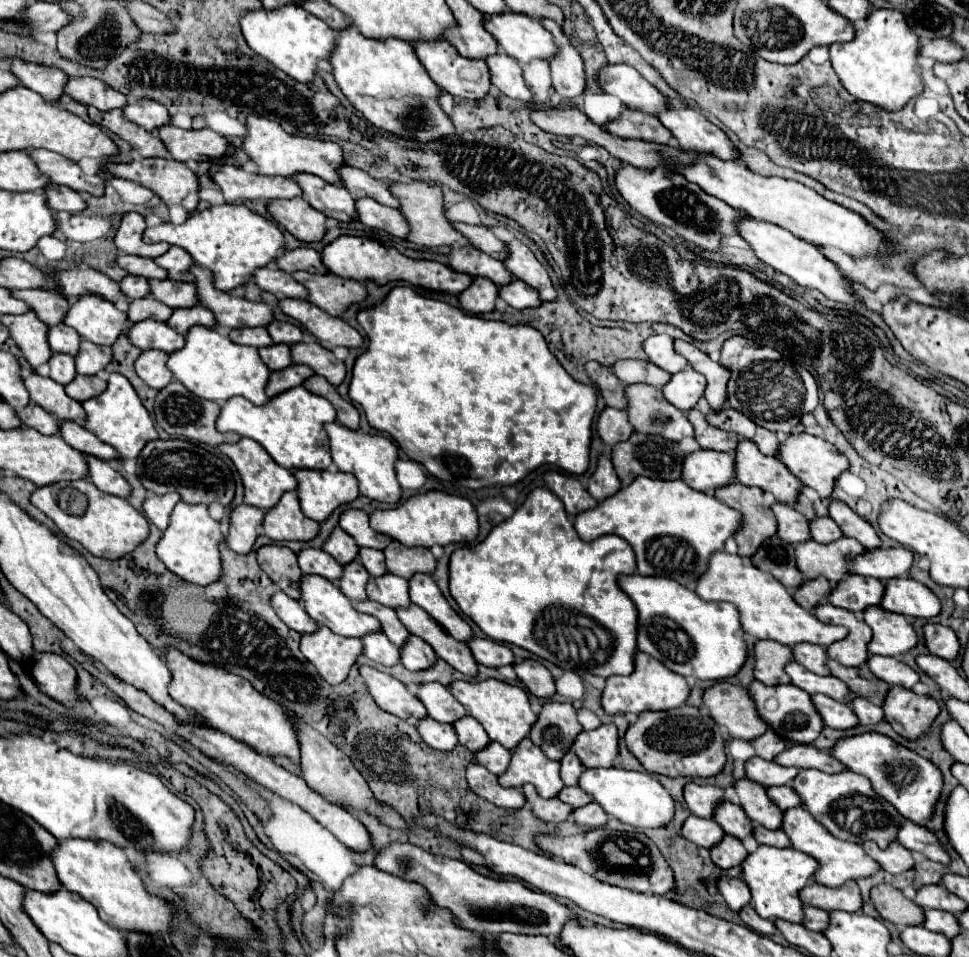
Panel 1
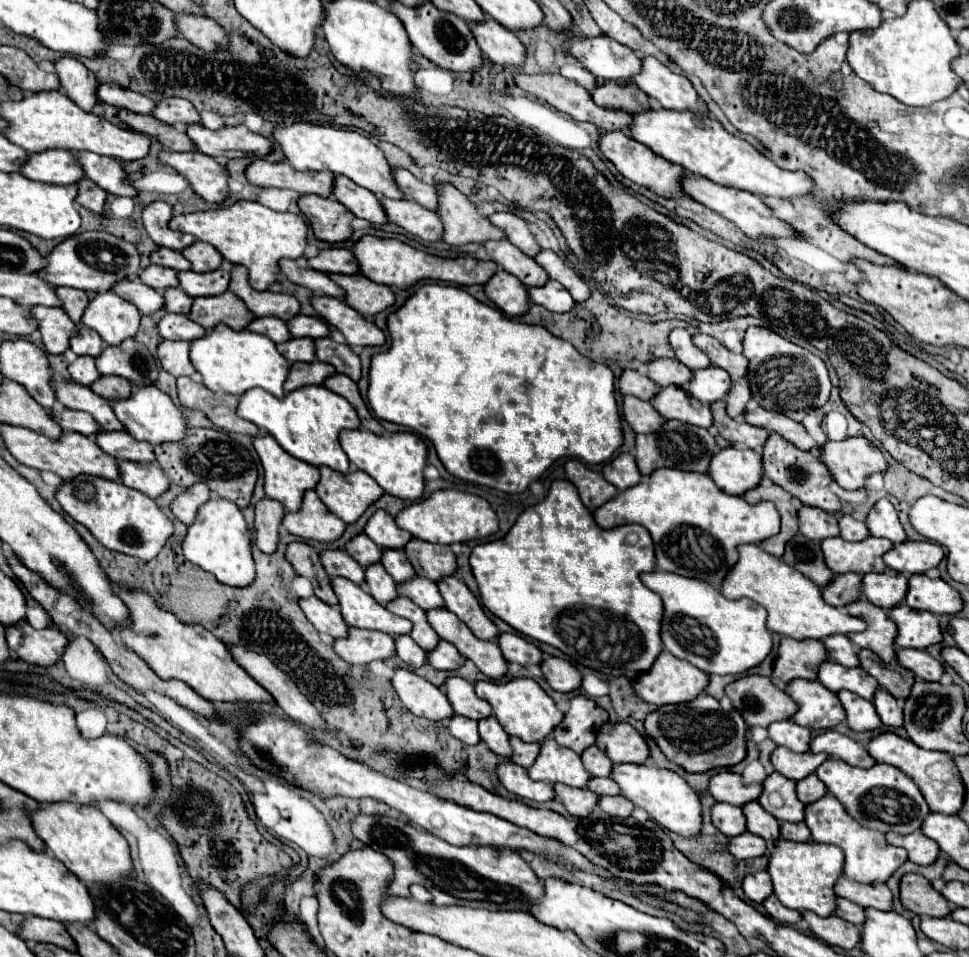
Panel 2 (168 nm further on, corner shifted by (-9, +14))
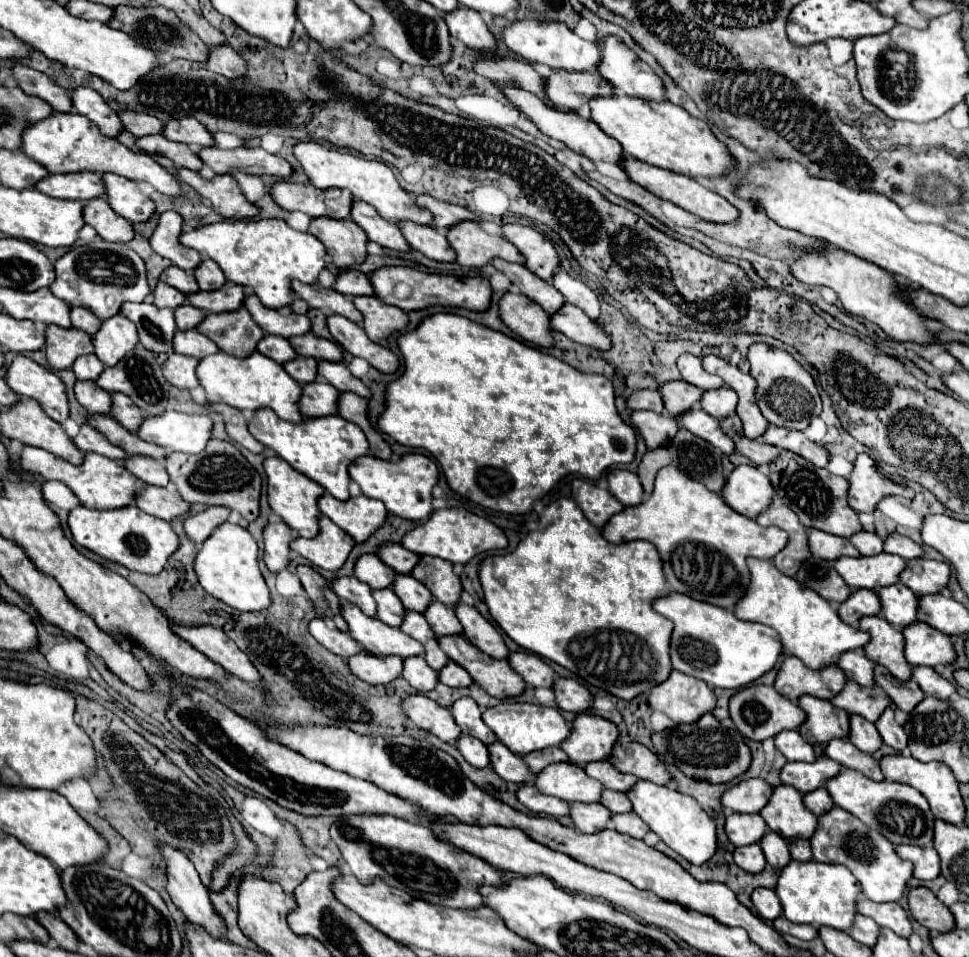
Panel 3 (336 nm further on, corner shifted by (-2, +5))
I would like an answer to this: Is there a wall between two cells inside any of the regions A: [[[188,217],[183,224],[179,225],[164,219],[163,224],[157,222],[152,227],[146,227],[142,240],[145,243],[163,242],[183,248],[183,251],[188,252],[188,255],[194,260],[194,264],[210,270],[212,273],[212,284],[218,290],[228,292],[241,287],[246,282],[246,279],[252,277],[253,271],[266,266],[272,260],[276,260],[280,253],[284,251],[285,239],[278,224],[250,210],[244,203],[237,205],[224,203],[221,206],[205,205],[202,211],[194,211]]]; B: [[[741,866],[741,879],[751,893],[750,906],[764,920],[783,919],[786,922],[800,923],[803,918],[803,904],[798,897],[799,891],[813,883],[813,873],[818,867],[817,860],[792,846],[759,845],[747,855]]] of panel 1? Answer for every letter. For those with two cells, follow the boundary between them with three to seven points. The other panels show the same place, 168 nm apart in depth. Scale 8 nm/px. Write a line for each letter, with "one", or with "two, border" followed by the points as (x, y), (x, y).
A: one
B: one

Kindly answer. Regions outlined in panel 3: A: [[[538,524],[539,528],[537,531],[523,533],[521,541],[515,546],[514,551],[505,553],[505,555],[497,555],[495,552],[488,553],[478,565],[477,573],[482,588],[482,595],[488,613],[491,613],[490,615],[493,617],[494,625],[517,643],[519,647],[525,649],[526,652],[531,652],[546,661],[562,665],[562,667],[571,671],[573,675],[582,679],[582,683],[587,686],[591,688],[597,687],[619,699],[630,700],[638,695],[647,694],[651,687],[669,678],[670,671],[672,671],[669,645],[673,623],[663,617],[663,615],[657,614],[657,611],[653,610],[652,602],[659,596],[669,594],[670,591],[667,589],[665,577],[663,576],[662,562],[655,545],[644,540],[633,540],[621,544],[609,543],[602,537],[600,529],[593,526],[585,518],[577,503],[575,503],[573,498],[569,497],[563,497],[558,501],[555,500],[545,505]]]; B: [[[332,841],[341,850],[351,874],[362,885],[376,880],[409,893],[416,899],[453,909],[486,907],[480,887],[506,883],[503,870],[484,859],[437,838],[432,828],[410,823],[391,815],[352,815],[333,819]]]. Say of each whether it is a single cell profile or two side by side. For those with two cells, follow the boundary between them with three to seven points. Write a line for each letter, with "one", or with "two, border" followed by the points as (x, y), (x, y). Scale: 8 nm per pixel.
A: one
B: one

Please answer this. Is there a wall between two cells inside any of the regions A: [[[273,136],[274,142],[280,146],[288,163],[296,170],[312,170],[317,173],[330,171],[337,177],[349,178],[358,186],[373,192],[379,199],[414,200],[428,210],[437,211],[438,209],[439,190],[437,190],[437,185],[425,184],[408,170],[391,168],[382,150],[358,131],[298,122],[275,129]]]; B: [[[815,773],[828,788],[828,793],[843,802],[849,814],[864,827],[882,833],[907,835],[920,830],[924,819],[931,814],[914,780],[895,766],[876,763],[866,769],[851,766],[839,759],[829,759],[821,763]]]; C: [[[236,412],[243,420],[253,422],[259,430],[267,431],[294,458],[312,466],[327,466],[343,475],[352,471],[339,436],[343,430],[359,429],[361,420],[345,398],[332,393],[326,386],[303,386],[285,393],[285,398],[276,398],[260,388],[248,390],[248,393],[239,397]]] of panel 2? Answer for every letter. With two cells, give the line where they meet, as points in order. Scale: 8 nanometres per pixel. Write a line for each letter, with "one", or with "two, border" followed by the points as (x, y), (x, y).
A: two, border (393, 169), (394, 181), (406, 198)
B: one
C: one

